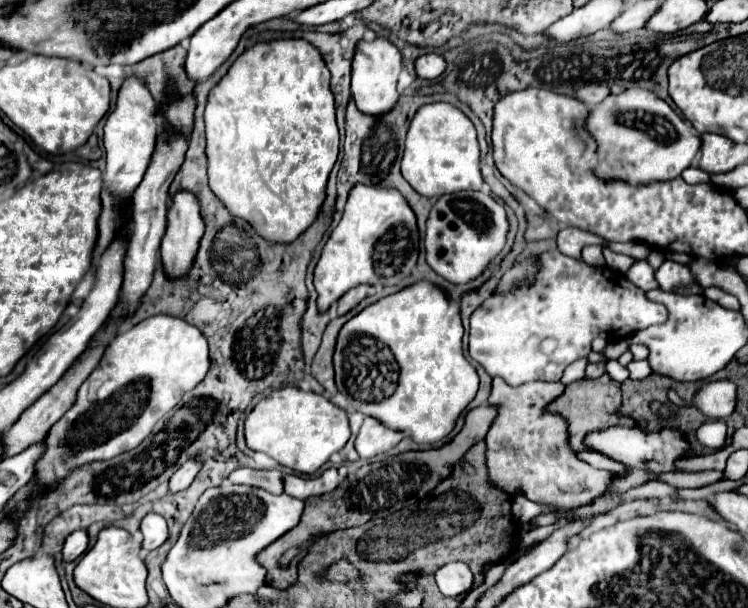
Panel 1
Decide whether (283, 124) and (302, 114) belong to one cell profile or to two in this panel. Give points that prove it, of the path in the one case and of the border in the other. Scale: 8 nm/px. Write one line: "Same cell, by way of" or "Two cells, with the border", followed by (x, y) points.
Same cell, by way of (292, 116)

